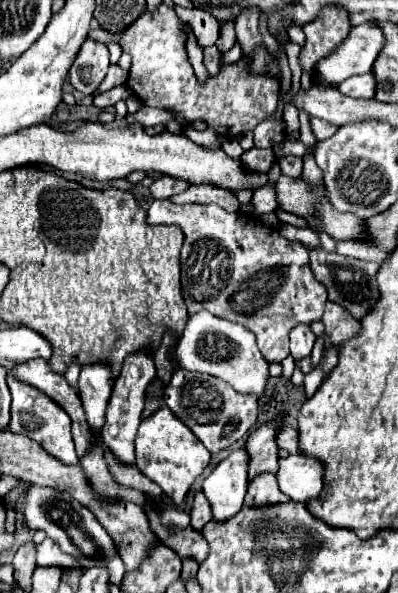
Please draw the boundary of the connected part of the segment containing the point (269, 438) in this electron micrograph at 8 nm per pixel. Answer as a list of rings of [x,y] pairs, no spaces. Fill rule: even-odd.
[[[267,422],[249,434],[245,444],[245,450],[249,456],[249,480],[253,480],[257,474],[263,474],[263,472],[277,474],[279,448],[277,444],[273,444],[273,436],[277,432],[279,428],[273,422]]]

